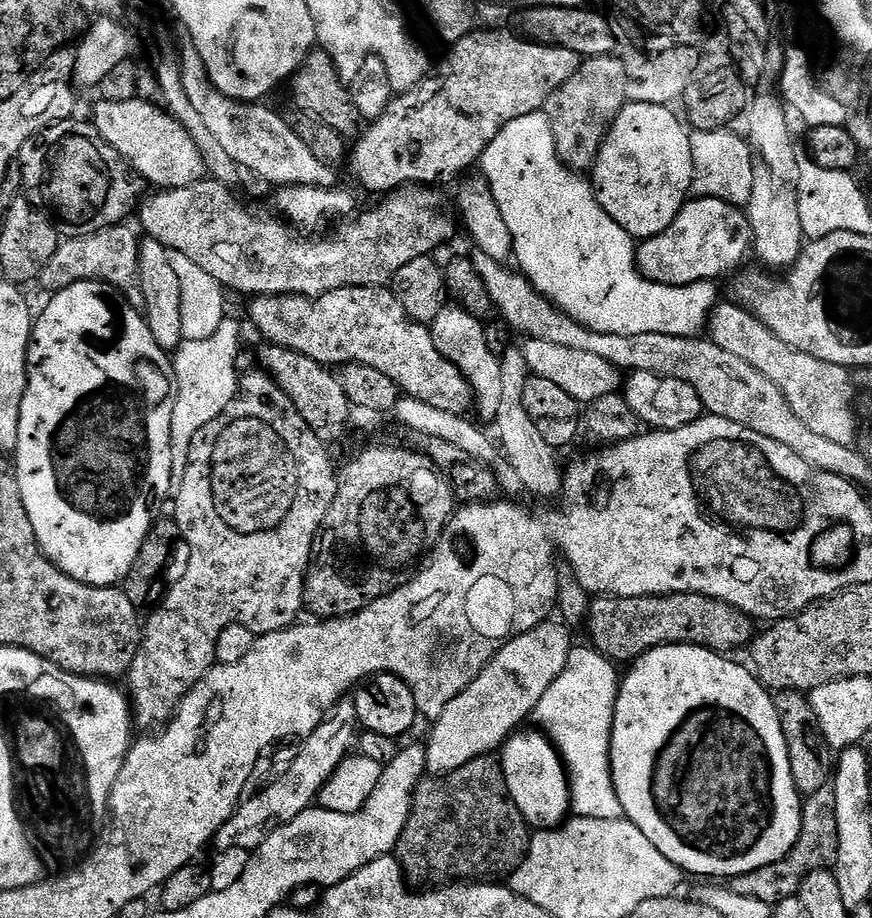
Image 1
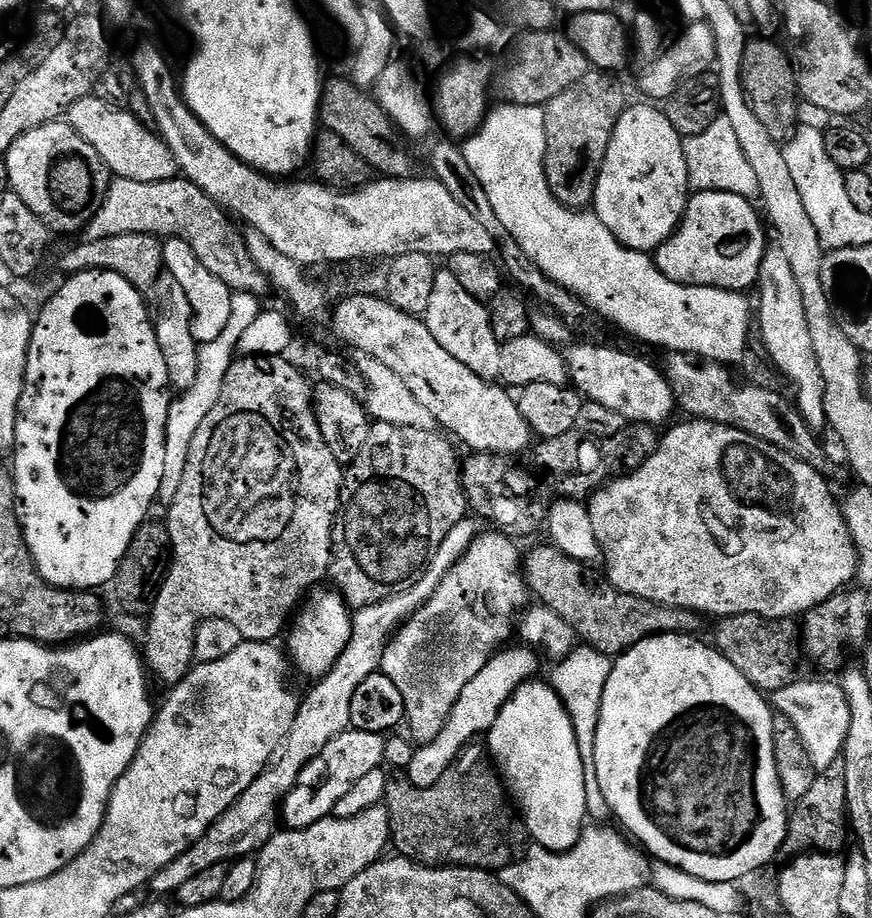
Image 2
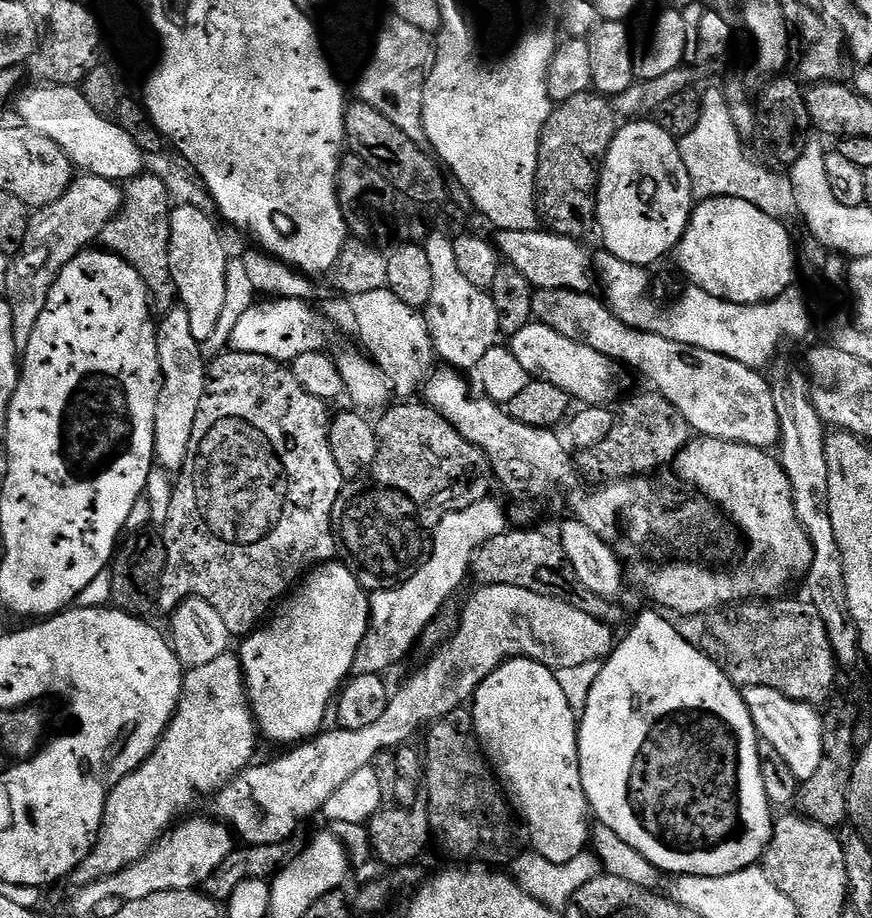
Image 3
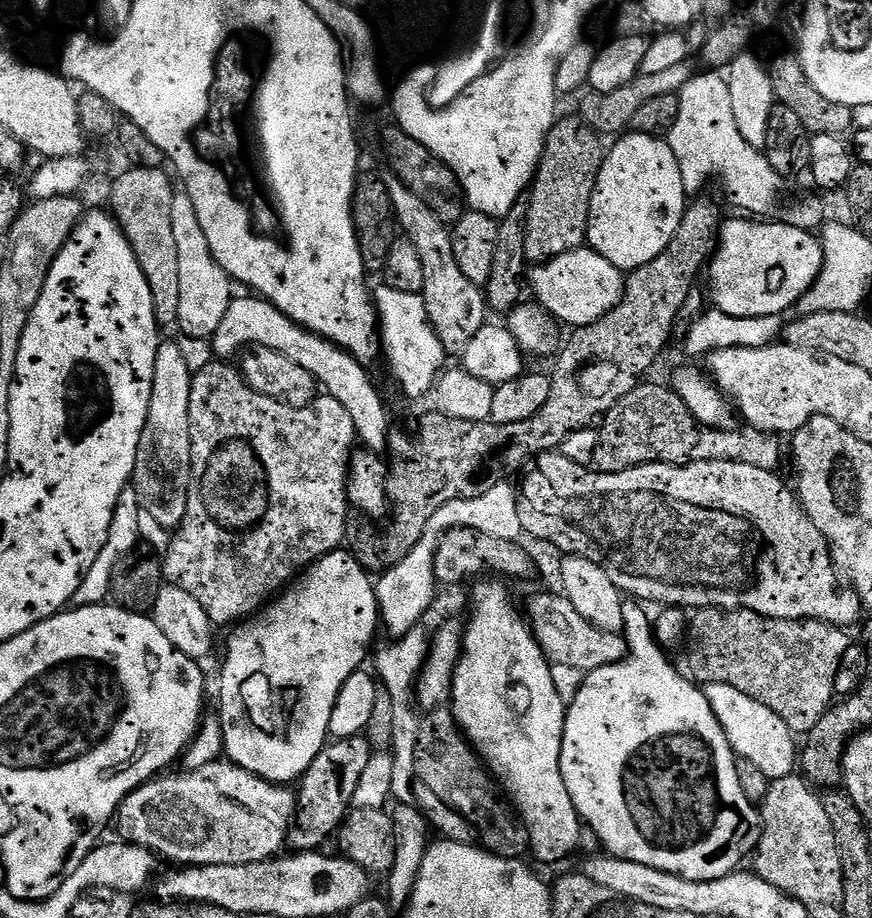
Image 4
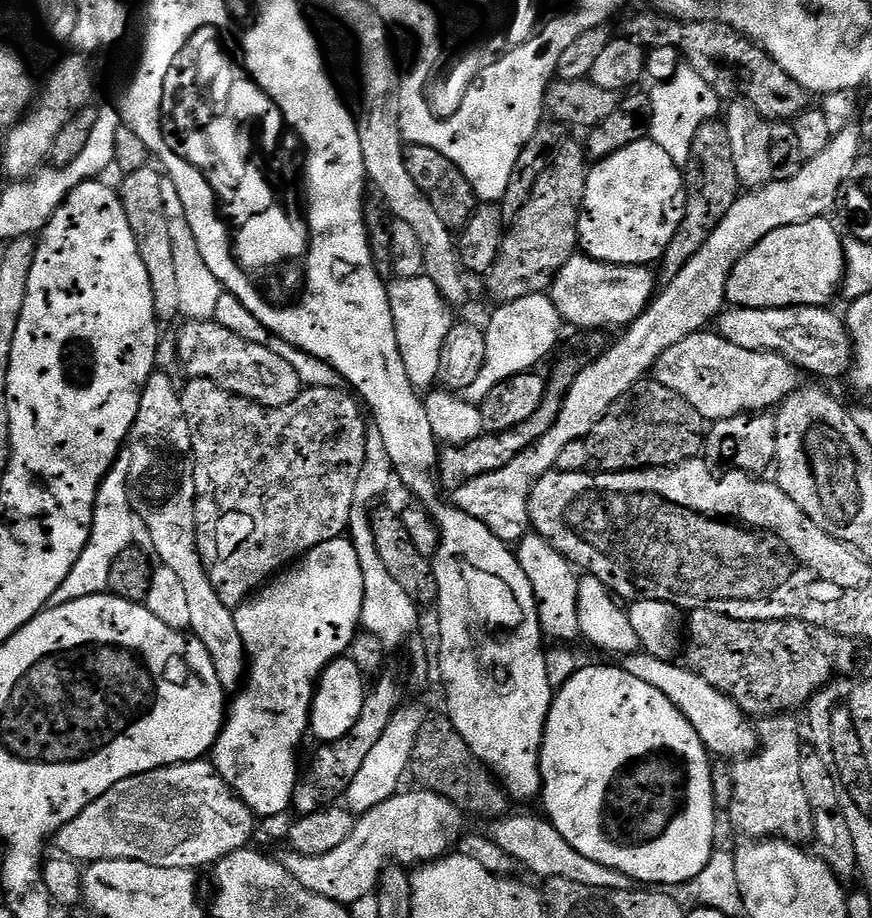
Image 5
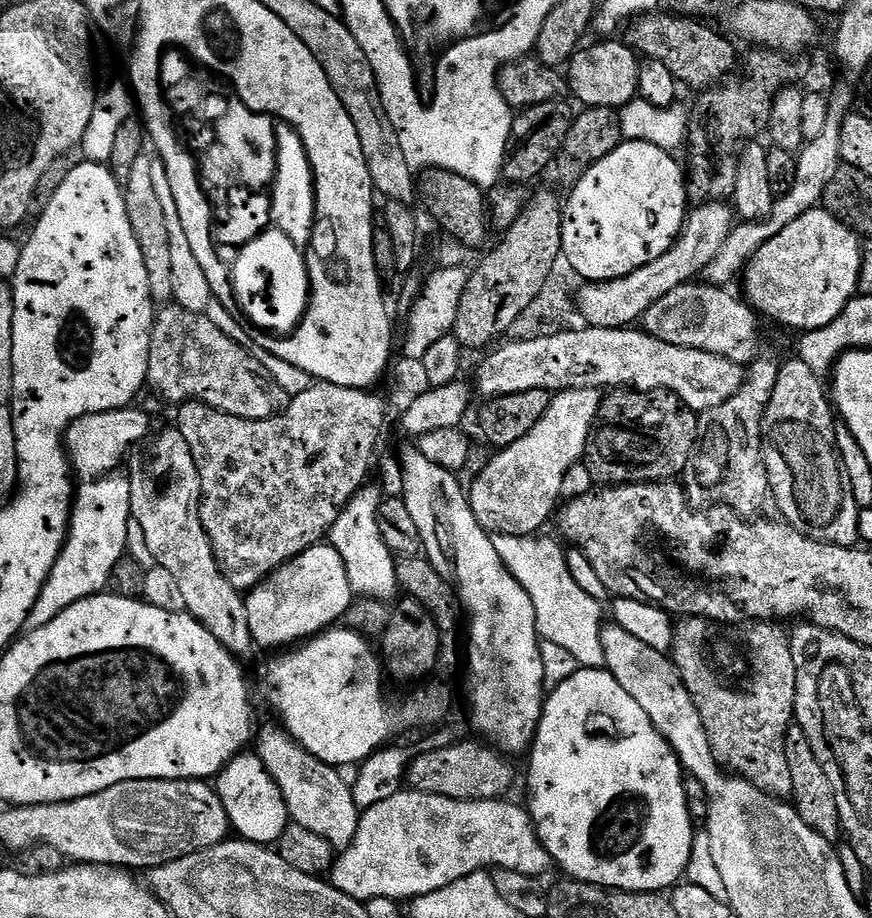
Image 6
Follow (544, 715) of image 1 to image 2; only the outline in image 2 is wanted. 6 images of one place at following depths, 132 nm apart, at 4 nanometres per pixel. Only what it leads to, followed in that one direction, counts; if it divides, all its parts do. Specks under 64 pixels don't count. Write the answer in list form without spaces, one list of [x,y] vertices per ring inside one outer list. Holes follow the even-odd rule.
[[[587,646],[577,647],[555,665],[550,683],[554,691],[560,695],[560,700],[566,706],[570,718],[574,722],[574,734],[578,738],[578,750],[584,759],[587,815],[593,821],[604,822],[612,816],[610,806],[602,794],[602,786],[598,786],[598,774],[594,766],[594,738],[598,734],[598,714],[602,710],[602,694],[606,690],[606,678],[610,678],[613,661],[600,652]]]

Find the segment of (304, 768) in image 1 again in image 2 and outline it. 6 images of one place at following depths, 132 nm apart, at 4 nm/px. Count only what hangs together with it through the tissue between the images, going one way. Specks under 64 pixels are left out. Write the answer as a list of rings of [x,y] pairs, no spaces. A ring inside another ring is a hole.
[[[466,518],[458,522],[458,526],[450,530],[450,534],[446,534],[442,546],[438,546],[438,550],[432,555],[432,561],[416,584],[410,586],[410,590],[396,594],[394,598],[386,598],[386,602],[355,609],[352,633],[346,650],[342,650],[332,669],[311,685],[308,697],[303,697],[294,718],[294,726],[290,726],[290,734],[280,745],[278,755],[265,767],[264,773],[254,778],[254,782],[250,782],[250,786],[235,800],[230,810],[226,810],[226,814],[222,814],[222,818],[218,818],[218,822],[214,822],[210,830],[206,830],[206,834],[202,834],[202,838],[198,838],[198,842],[194,842],[190,850],[186,850],[186,854],[174,858],[174,862],[154,874],[150,888],[156,891],[153,893],[157,897],[164,898],[175,894],[178,886],[182,886],[189,878],[194,878],[194,874],[207,870],[209,866],[228,864],[259,853],[264,844],[276,835],[276,820],[278,824],[278,813],[281,811],[284,796],[296,784],[296,779],[302,774],[305,766],[331,740],[338,738],[338,734],[349,731],[350,702],[354,698],[354,690],[358,690],[358,686],[362,686],[366,678],[380,671],[382,654],[388,641],[395,636],[396,629],[406,623],[432,597],[442,578],[446,578],[448,571],[464,557],[468,547],[476,541],[478,529],[475,523],[477,524],[475,519]]]

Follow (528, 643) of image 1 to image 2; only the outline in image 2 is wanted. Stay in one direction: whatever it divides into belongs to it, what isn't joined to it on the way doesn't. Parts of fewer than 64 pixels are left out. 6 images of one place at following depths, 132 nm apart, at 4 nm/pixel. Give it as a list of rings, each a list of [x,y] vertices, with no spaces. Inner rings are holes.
[[[527,646],[512,647],[497,651],[496,655],[486,662],[486,666],[478,670],[478,678],[474,678],[474,682],[470,682],[466,690],[462,690],[462,698],[458,698],[458,702],[450,710],[450,718],[446,726],[442,726],[442,734],[438,734],[434,742],[415,749],[406,769],[406,778],[414,787],[426,789],[428,786],[434,786],[434,782],[460,757],[461,752],[477,739],[479,732],[481,735],[490,731],[509,698],[539,673],[536,671],[540,668],[541,657],[533,649]]]

